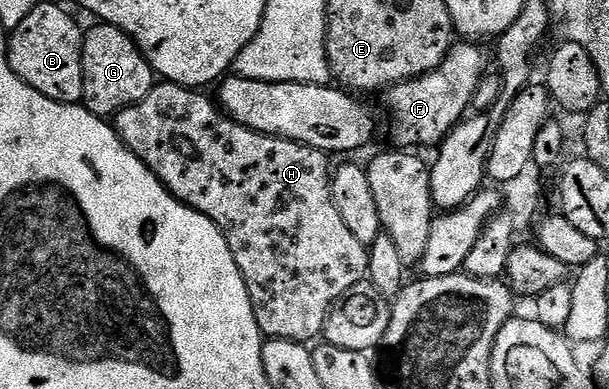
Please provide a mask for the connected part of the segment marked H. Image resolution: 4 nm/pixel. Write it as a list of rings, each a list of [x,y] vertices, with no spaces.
[[[170,83],[156,84],[155,88],[149,91],[149,95],[145,95],[145,99],[141,99],[141,103],[131,105],[128,109],[123,109],[117,114],[113,121],[113,128],[118,133],[120,139],[127,144],[127,148],[132,153],[136,153],[153,170],[160,183],[178,201],[184,201],[188,207],[195,209],[201,215],[205,215],[223,232],[223,238],[229,243],[229,251],[234,257],[234,262],[237,263],[237,267],[245,279],[250,303],[253,304],[254,318],[257,319],[258,327],[262,331],[264,338],[311,343],[319,339],[314,339],[314,337],[321,336],[323,328],[327,325],[327,337],[325,337],[325,341],[326,344],[333,347],[352,349],[353,351],[362,353],[364,351],[371,351],[371,348],[374,350],[376,347],[382,346],[385,331],[389,331],[392,302],[383,296],[371,280],[364,279],[368,276],[369,249],[368,246],[360,243],[349,232],[349,227],[345,227],[345,219],[341,219],[341,215],[333,203],[331,186],[329,184],[329,165],[327,169],[328,154],[322,153],[320,149],[314,149],[308,145],[291,141],[287,137],[270,137],[264,133],[253,131],[244,125],[239,125],[231,117],[228,117],[212,98],[211,102],[209,98],[202,97],[201,94],[202,92],[188,89],[182,85],[172,85]]]

